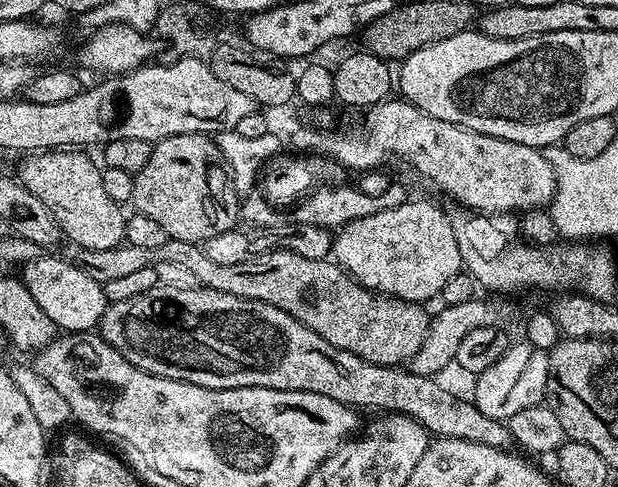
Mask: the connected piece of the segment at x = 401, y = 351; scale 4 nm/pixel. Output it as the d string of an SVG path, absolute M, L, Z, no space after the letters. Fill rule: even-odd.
M172 239L158 249L123 242L112 250L84 248L77 254L78 268L84 270L88 278L96 278L96 282L103 285L160 262L188 266L188 271L196 274L201 287L236 294L236 298L268 302L292 314L292 318L304 326L316 330L324 342L332 342L332 346L340 346L340 350L348 350L373 364L402 366L413 360L416 350L424 346L432 319L431 313L426 313L421 303L373 292L359 284L333 259L304 258L304 254L289 252L286 248L267 251L259 260L241 260L236 262L236 266L220 266L220 262L212 262L201 243Z

